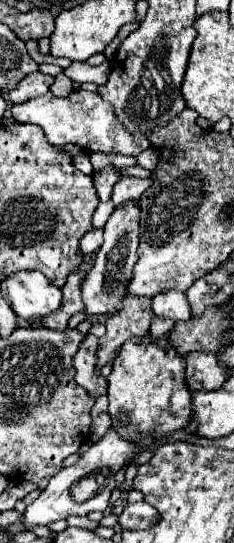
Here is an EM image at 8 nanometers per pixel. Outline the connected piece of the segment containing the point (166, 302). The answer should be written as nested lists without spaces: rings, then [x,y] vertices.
[[[170,291],[170,293],[158,293],[158,297],[152,297],[152,311],[158,317],[168,317],[174,321],[188,321],[190,305],[186,301],[186,293]]]

